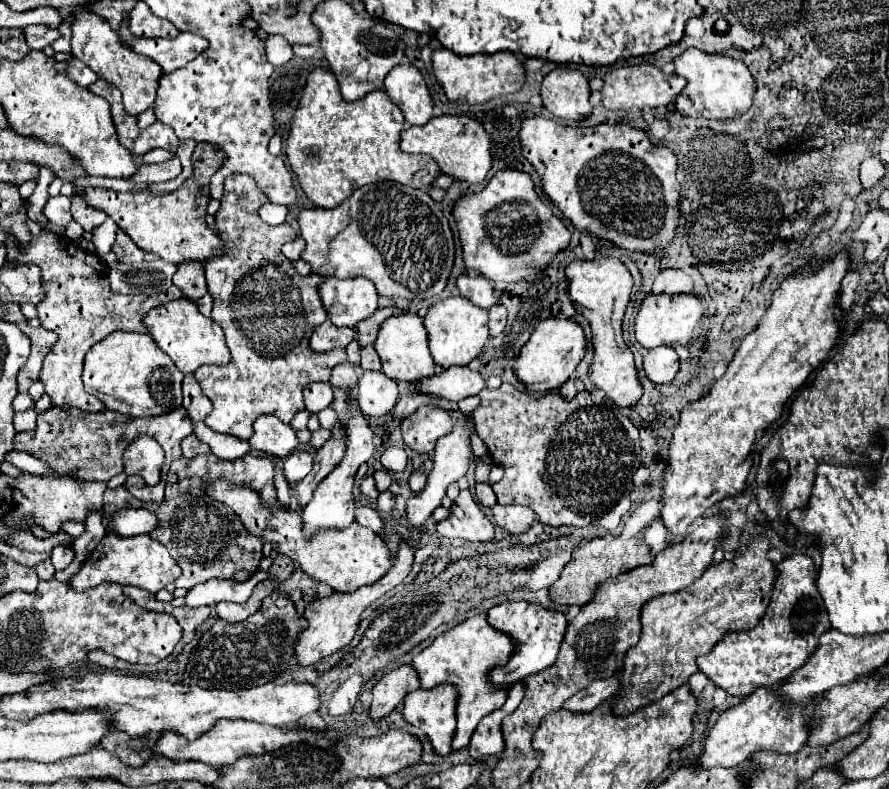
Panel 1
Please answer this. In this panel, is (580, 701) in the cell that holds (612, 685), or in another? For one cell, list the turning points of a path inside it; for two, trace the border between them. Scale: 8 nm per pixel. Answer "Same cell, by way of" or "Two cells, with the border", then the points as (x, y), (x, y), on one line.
Same cell, by way of (589, 702)

